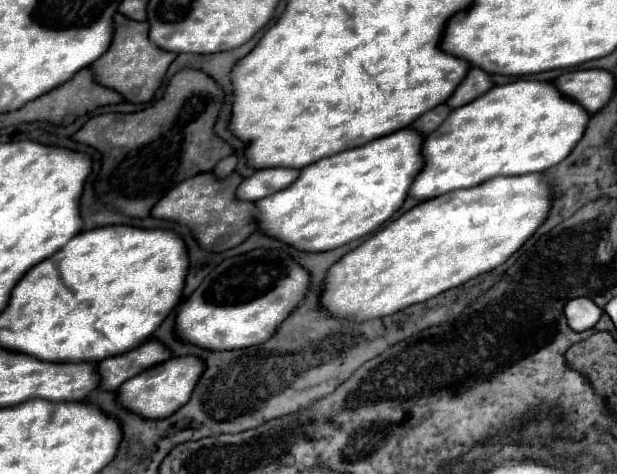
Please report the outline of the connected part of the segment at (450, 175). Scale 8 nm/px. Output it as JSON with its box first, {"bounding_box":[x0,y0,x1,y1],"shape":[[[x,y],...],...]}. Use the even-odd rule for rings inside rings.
{"bounding_box":[408,80,590,200],"shape":[[[516,80],[494,86],[480,98],[450,112],[450,116],[422,142],[424,166],[408,196],[430,200],[460,188],[474,188],[496,176],[540,174],[562,162],[582,138],[590,114],[570,104],[550,82]]]}

